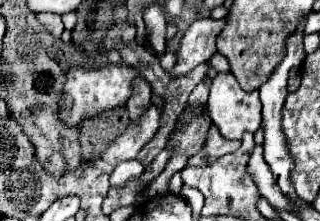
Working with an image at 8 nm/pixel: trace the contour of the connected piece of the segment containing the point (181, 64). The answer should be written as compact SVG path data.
M210 17L194 21L178 43L176 65L168 71L170 77L176 79L180 75L186 75L202 61L208 61L216 53L216 37L222 27L224 21L214 21Z

